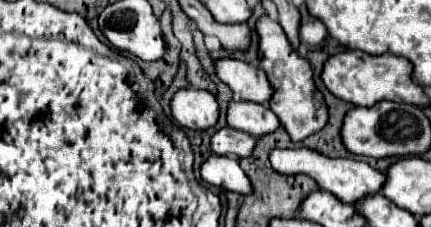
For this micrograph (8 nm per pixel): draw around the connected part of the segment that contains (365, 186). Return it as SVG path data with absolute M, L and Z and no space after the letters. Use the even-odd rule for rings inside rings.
M305 148L273 150L271 164L279 174L309 174L323 190L341 198L345 204L357 204L365 196L381 192L381 188L387 180L387 176L383 172L377 172L367 162L345 160L345 158L327 158L323 154L317 154L315 150L305 150Z

